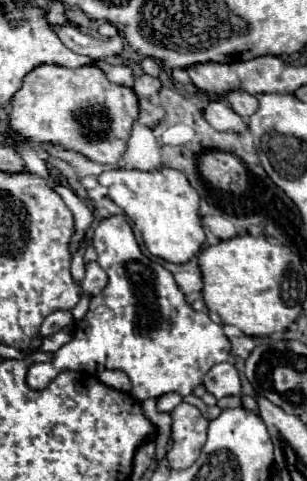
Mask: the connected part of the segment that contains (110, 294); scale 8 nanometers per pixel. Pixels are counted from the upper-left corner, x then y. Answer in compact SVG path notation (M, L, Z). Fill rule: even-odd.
M111 216L101 220L93 234L93 246L99 254L97 262L107 272L109 284L107 288L93 296L89 302L87 316L75 324L73 340L61 346L53 354L53 366L57 372L63 370L75 370L75 372L95 372L99 366L121 370L131 380L131 396L139 402L147 398L159 398L169 392L177 392L181 396L193 394L193 390L203 384L205 374L219 362L227 362L231 352L231 342L223 334L223 328L215 324L207 312L195 312L187 302L179 286L175 284L175 278L169 270L165 270L161 264L149 260L135 236L131 226L123 216Z

